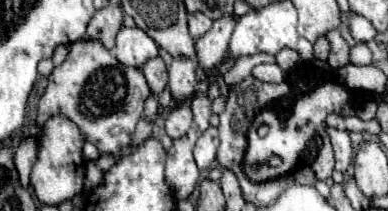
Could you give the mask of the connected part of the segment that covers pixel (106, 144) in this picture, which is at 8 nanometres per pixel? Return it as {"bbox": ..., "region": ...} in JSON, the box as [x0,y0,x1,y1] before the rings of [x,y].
{"bbox":[37,39,151,155],"region":[[[81,39],[71,45],[63,65],[55,67],[49,75],[45,95],[37,103],[37,123],[43,127],[51,115],[65,115],[81,129],[83,139],[99,149],[99,153],[123,155],[121,151],[131,145],[135,125],[143,115],[143,105],[149,95],[151,89],[141,69],[119,65],[101,43]]]}

